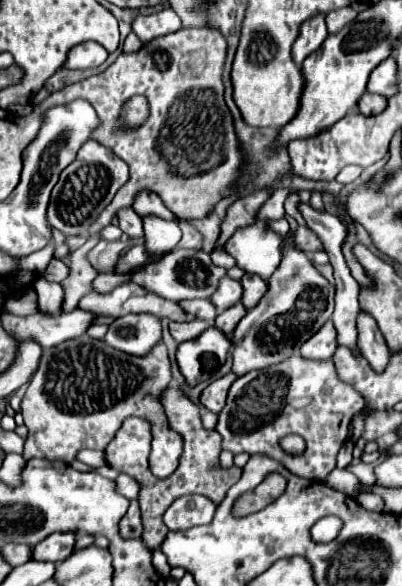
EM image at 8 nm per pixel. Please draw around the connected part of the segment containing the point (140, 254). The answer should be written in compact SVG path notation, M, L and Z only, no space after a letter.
M137 244L137 246L129 248L125 252L125 256L121 256L121 260L119 260L119 264L115 266L113 272L115 274L123 274L123 272L129 272L129 270L133 270L137 266L151 264L151 262L157 262L157 260L161 260L161 256L149 256L149 252L145 250L145 246Z

